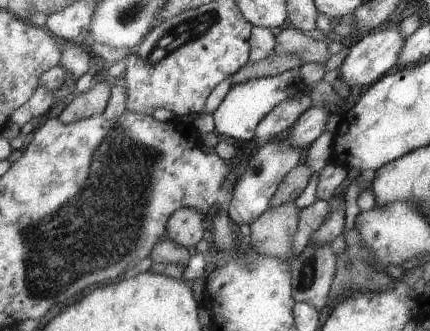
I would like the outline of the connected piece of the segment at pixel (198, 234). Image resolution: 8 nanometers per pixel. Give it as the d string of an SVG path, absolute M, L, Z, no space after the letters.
M180 208L168 222L168 237L186 248L196 247L206 236L205 216L204 212L199 212L196 208Z

